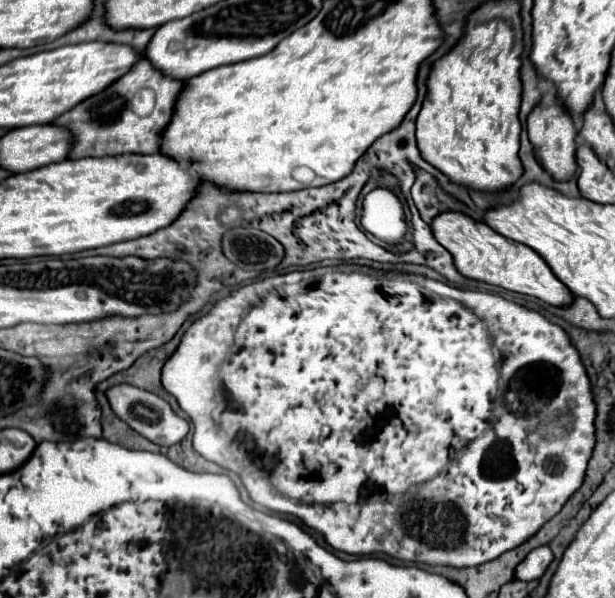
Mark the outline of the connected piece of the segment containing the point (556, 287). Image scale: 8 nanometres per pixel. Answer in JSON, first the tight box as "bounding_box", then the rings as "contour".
{"bounding_box":[432,213,574,307],"contour":[[[442,213],[432,221],[432,231],[436,241],[452,253],[458,273],[468,279],[496,285],[514,293],[524,293],[554,307],[568,307],[574,299],[572,291],[568,291],[568,287],[556,279],[548,263],[544,263],[536,251],[496,235],[496,231],[492,231],[486,223],[474,221],[462,213]]]}

